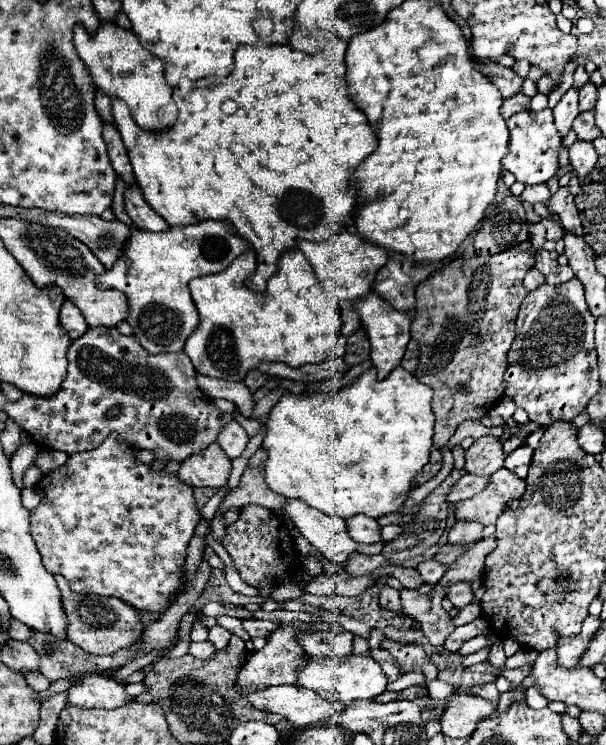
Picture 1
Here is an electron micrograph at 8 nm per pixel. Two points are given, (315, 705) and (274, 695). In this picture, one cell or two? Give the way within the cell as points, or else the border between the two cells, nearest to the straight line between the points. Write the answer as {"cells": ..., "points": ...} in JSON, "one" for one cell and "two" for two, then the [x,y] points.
{"cells":"one","points":[[295,704]]}

